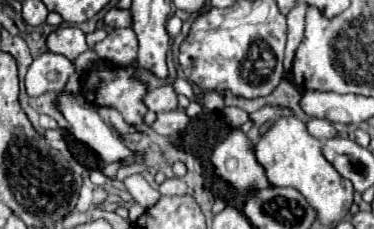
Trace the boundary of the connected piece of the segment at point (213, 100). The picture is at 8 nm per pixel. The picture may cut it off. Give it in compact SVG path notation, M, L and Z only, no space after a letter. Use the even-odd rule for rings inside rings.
M206 92L206 96L202 98L202 104L206 110L222 110L224 108L224 98L216 92Z

